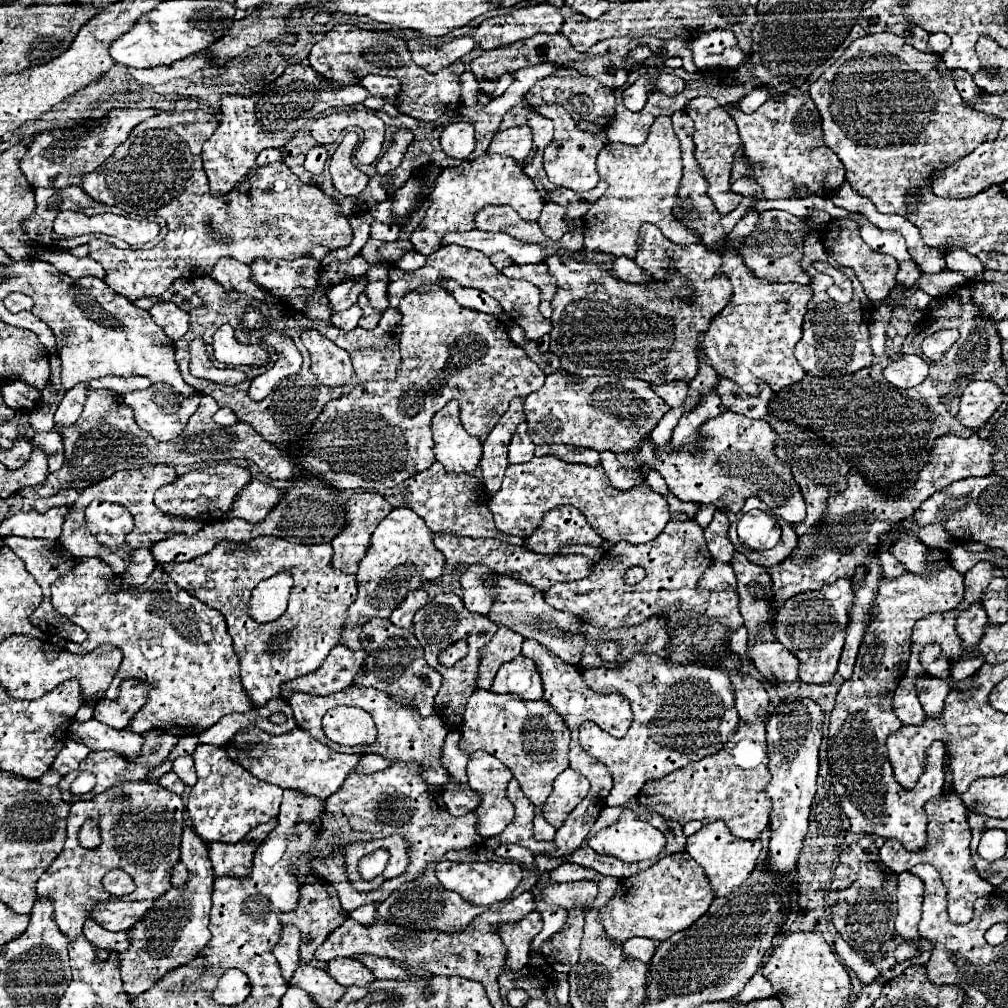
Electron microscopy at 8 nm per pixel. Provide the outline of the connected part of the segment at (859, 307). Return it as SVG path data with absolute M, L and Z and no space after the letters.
M808 236L804 242L804 258L800 260L800 264L804 266L804 270L812 276L812 290L814 290L814 298L808 302L808 312L804 318L804 334L802 340L796 344L796 360L802 366L802 370L806 374L812 376L846 376L846 374L854 374L866 366L872 364L872 352L868 346L868 324L872 320L872 310L870 310L870 302L860 286L860 282L856 280L852 268L842 268L840 264L836 264L834 260L830 262L832 266L840 268L842 272L846 272L846 276L852 280L854 284L854 298L848 304L836 304L828 298L826 294L826 280L830 276L820 274L818 270L814 270L814 262L816 260L832 260L830 254L824 250L824 246L818 242L816 236Z

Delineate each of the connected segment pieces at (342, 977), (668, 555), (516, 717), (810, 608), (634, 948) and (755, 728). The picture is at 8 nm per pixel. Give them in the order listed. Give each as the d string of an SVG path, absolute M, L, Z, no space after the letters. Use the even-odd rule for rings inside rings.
M336 958L328 962L328 974L334 976L334 980L342 986L370 986L376 976L372 970L368 970L360 960L352 958Z
M696 520L668 522L660 538L648 544L614 544L602 554L586 578L558 582L544 592L544 600L556 610L576 614L594 628L630 628L646 622L650 616L662 616L670 632L670 642L664 648L668 662L680 666L696 662L716 666L726 656L730 636L744 626L744 622L734 590L714 592L696 586L710 564L712 556L706 546L704 528ZM632 566L644 568L646 576L642 582L628 586L624 574Z
M476 690L466 702L464 726L460 728L460 732L462 748L468 754L476 750L486 750L510 768L522 792L535 806L534 838L546 842L554 840L556 828L544 820L542 806L552 792L554 778L568 768L570 734L564 726L564 720L544 700L530 702L512 694L492 694L488 690Z
M842 578L814 592L800 592L784 602L778 610L774 636L792 654L800 658L800 680L806 684L826 684L832 680L848 624L848 606L852 602L850 580Z
M630 938L624 942L624 954L628 958L636 958L642 962L650 962L654 950L656 950L656 942L652 942L650 938Z
M740 722L736 728L736 736L724 746L724 750L698 760L696 764L688 764L660 780L652 780L644 786L644 790L640 790L640 800L638 806L646 812L656 812L668 820L676 820L676 822L690 822L690 820L700 820L702 824L714 822L714 820L724 820L728 824L728 828L732 830L732 834L736 834L738 838L746 838L746 840L756 840L760 838L762 830L768 826L768 816L770 816L770 806L768 806L768 798L764 794L764 786L768 784L768 750L766 750L766 732L764 732L764 724L744 724Z

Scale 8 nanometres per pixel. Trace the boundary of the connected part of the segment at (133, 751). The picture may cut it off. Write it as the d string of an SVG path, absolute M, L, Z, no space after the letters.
M90 718L84 724L72 722L68 736L86 744L91 751L112 750L112 752L118 752L128 762L134 762L140 756L142 744L144 744L142 734L132 732L132 730L110 728L102 722L98 722L96 718Z

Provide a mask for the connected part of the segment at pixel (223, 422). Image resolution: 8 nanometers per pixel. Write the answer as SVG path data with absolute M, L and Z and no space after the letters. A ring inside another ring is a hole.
M220 408L220 410L214 414L212 420L214 420L216 424L220 424L220 426L230 426L230 424L236 424L236 422L238 422L236 414L234 414L230 408Z

